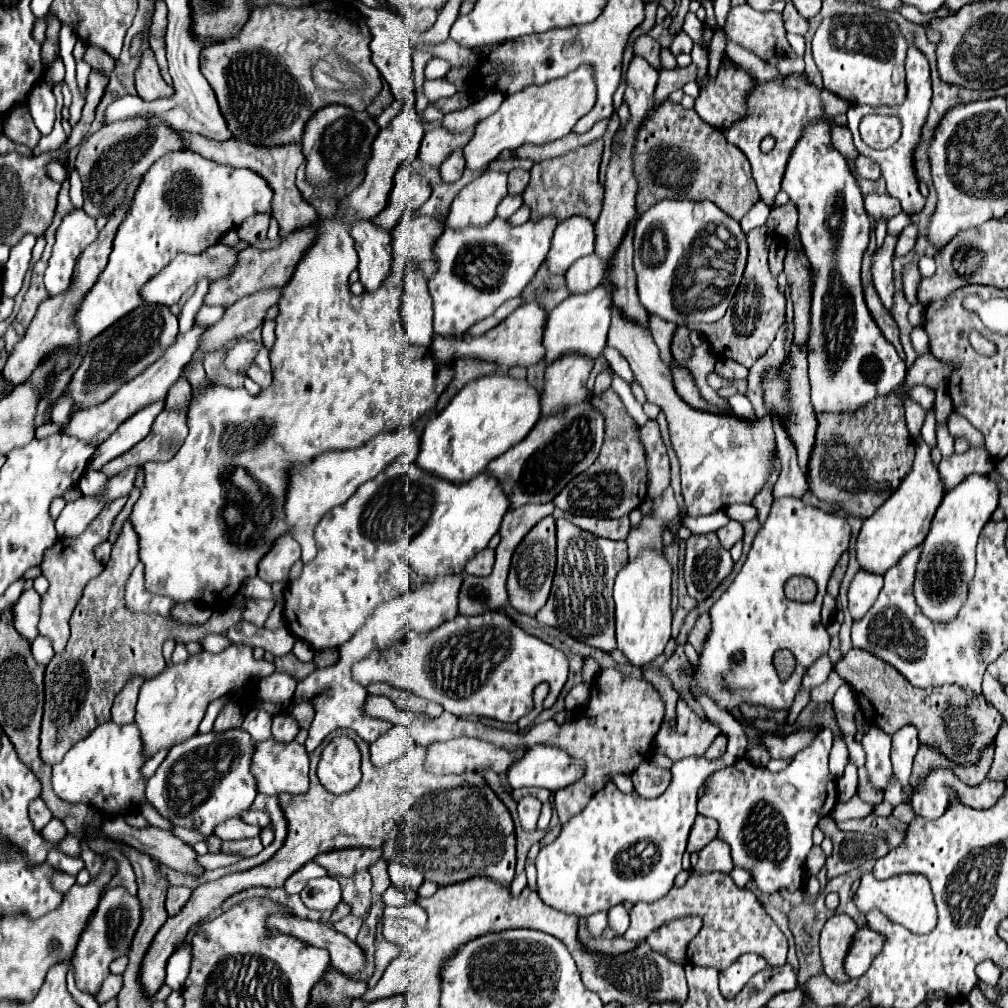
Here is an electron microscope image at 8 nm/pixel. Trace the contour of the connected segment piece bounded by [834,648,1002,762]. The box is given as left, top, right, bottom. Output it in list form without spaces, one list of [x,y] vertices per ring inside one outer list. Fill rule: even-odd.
[[[852,648],[840,658],[834,670],[856,692],[860,710],[868,724],[878,724],[888,734],[892,734],[892,728],[914,724],[918,728],[920,742],[940,748],[956,762],[976,762],[980,750],[992,742],[1002,722],[1000,712],[984,696],[976,696],[958,686],[916,688],[900,672],[896,672],[896,668],[890,668],[890,664],[878,660],[866,650]]]

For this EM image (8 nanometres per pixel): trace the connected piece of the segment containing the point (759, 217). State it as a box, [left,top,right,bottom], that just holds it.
[740,200,770,232]

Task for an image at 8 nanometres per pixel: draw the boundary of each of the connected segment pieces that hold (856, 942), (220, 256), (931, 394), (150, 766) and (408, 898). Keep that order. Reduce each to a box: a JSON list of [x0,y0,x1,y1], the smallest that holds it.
[[844,924,886,978],[142,242,240,306],[909,385,936,411],[142,750,168,780],[382,886,418,906]]

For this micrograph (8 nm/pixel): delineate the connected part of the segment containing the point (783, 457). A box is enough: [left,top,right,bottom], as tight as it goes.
[772,420,808,498]

